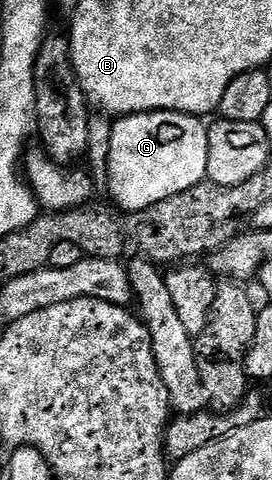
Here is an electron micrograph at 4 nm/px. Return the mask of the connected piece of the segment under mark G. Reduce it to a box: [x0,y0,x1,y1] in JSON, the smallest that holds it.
[108,110,208,212]

